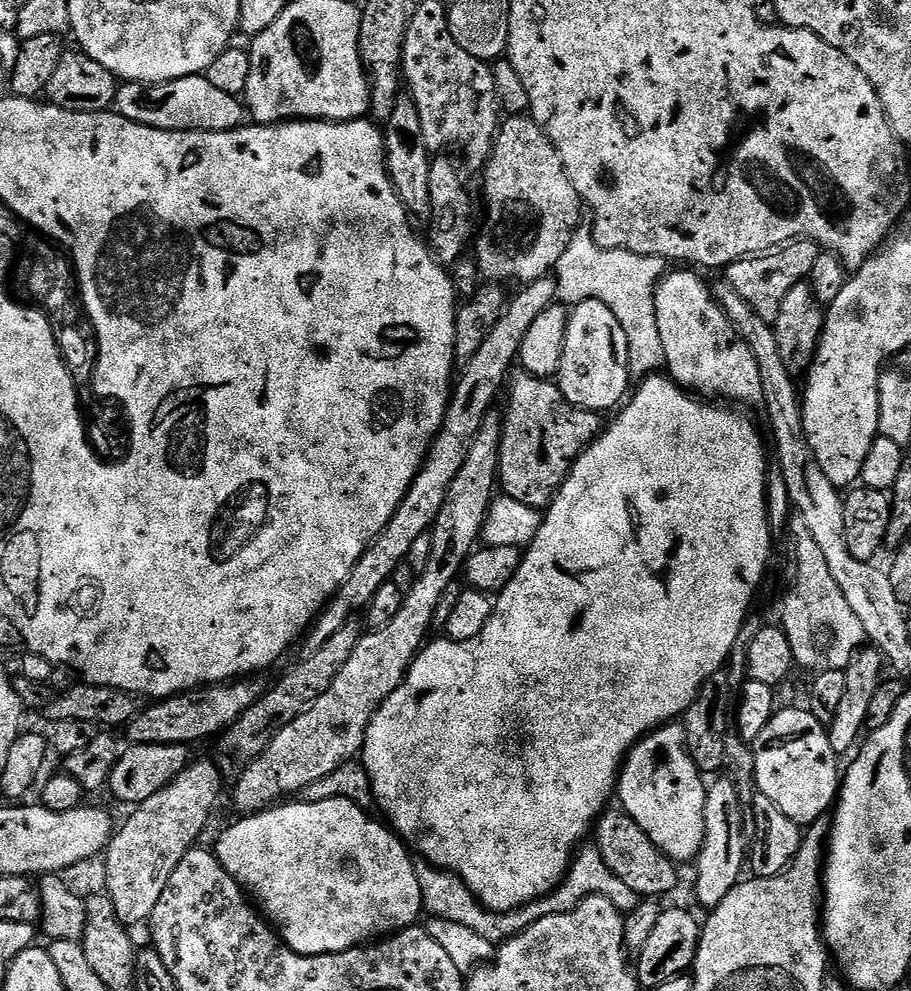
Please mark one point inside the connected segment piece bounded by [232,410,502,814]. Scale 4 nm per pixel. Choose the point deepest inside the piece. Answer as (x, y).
(331, 733)

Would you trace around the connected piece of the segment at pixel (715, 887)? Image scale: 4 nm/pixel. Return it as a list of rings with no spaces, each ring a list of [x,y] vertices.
[[[725,778],[725,780],[716,780],[707,785],[708,793],[706,794],[706,806],[704,807],[704,846],[700,850],[698,859],[695,861],[694,867],[696,867],[696,896],[700,899],[700,904],[704,907],[704,910],[711,910],[718,906],[718,902],[722,902],[722,898],[726,898],[726,894],[730,894],[730,890],[734,890],[736,884],[741,883],[742,875],[740,871],[745,871],[746,868],[746,853],[749,851],[750,844],[746,839],[744,840],[744,812],[746,816],[746,808],[740,798],[740,791],[736,788],[736,781],[731,778]]]

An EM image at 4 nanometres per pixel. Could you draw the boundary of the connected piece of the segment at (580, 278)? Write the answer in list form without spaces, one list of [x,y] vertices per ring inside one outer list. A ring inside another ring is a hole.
[[[584,226],[577,231],[566,254],[556,263],[557,295],[568,306],[584,300],[597,300],[610,306],[618,322],[622,322],[622,330],[626,330],[629,373],[639,378],[659,373],[665,367],[666,350],[656,313],[656,294],[666,275],[666,261],[661,256],[643,256],[625,248],[607,247],[589,228]]]

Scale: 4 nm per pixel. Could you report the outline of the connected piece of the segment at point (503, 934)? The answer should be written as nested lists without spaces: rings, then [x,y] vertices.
[[[584,846],[577,851],[563,884],[558,885],[551,894],[540,897],[533,904],[523,904],[522,907],[509,912],[489,911],[484,903],[469,890],[466,882],[462,882],[460,876],[447,872],[444,868],[435,867],[423,858],[416,860],[416,873],[418,886],[422,886],[424,912],[429,917],[446,922],[459,922],[460,925],[476,931],[481,938],[486,938],[497,946],[503,944],[505,940],[514,938],[522,930],[534,926],[534,922],[542,918],[550,918],[554,914],[566,914],[574,910],[591,896],[606,897],[616,904],[619,912],[625,914],[634,911],[642,899],[638,893],[630,890],[630,886],[626,886],[626,882],[622,882],[622,878],[618,878],[618,874],[614,874],[614,870],[610,870],[610,866],[606,864],[595,846]]]

